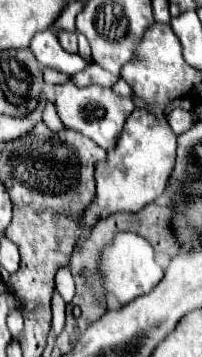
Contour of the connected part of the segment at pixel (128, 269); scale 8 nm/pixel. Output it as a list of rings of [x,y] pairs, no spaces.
[[[123,231],[123,233],[117,233],[113,243],[103,249],[101,263],[99,263],[99,275],[105,283],[107,293],[115,295],[119,303],[129,303],[135,297],[149,293],[163,279],[163,269],[155,261],[153,247],[149,245],[147,239],[143,239],[137,233]]]

